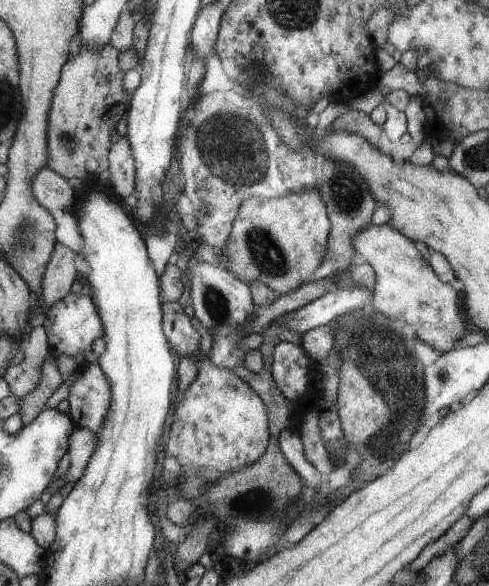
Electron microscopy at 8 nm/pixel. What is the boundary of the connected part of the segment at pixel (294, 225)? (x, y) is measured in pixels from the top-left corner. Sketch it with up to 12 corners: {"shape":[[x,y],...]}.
{"shape":[[320,190],[252,197],[222,266],[278,296],[314,282],[332,223]]}

